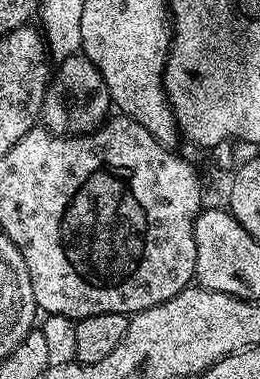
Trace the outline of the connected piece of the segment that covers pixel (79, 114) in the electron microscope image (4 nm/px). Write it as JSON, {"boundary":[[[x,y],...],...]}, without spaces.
{"boundary":[[[76,55],[58,62],[57,68],[59,70],[56,73],[54,70],[43,100],[42,124],[52,133],[60,135],[90,133],[99,128],[108,116],[107,109],[112,108],[112,103],[110,95],[103,88],[97,67],[93,67],[89,58]]]}

